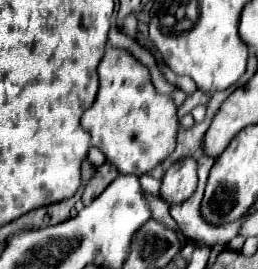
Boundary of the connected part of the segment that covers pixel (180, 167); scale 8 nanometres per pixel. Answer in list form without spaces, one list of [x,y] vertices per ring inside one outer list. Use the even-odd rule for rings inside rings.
[[[185,157],[167,169],[161,181],[161,199],[169,207],[179,205],[193,195],[195,187],[197,187],[197,161],[193,157]]]

